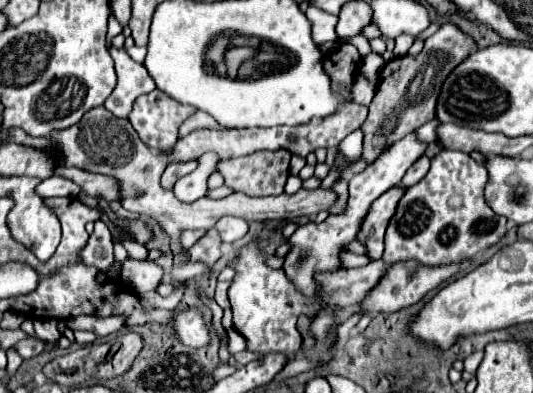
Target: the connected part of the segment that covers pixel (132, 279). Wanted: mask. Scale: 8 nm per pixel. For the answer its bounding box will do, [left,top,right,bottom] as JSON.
[119,257,163,293]

